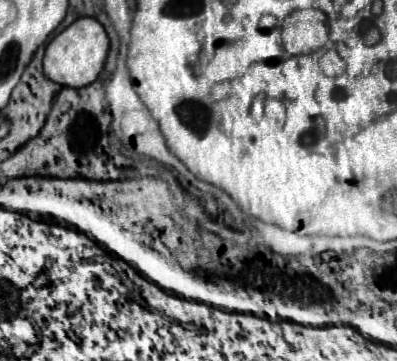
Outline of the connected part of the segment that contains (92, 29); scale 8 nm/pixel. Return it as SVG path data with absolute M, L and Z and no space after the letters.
M88 16L78 18L66 30L62 30L56 38L52 38L50 44L46 46L44 74L48 76L48 80L60 86L68 86L68 88L88 86L102 72L108 48L110 48L110 42L102 24L96 18L88 18Z

